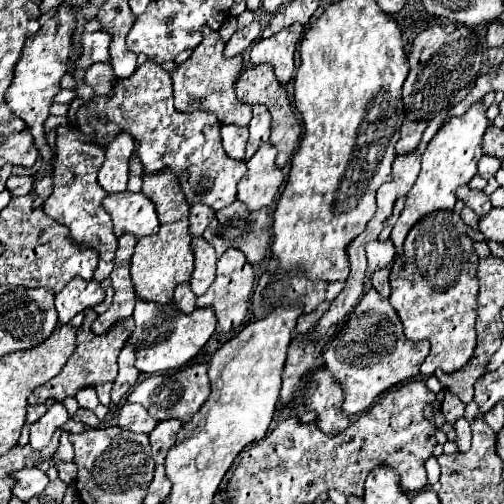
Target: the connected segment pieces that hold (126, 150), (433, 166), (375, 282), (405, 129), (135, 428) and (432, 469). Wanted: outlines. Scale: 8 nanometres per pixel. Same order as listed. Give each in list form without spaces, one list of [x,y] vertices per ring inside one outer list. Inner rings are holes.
[[[118,134],[104,148],[106,160],[98,172],[100,186],[108,192],[124,192],[128,182],[128,160],[134,150],[134,140],[130,134]]]
[[[480,102],[480,104],[470,106],[470,110],[464,116],[450,118],[434,134],[426,152],[422,154],[422,170],[420,170],[420,176],[414,182],[412,190],[408,192],[406,208],[402,210],[398,222],[392,228],[392,234],[390,234],[390,240],[394,242],[398,256],[402,256],[402,244],[404,244],[408,230],[422,216],[426,216],[432,210],[440,210],[440,208],[452,210],[454,208],[456,188],[468,184],[472,180],[472,176],[478,172],[476,164],[478,164],[478,158],[482,158],[482,136],[484,136],[488,126],[490,126],[490,122],[486,118],[486,106]]]
[[[392,264],[385,269],[380,270],[380,272],[374,272],[372,274],[372,286],[382,294],[382,296],[390,296],[390,284],[389,275],[392,268]]]
[[[404,122],[402,126],[402,138],[396,144],[396,152],[398,154],[408,154],[410,150],[416,150],[422,134],[426,130],[426,122]]]
[[[124,402],[124,406],[120,406],[118,412],[118,426],[130,432],[142,432],[142,434],[150,434],[156,428],[156,422],[142,406],[138,404],[130,404]]]
[[[434,456],[426,462],[426,472],[428,472],[428,484],[434,486],[438,482],[438,478],[440,478],[440,466],[438,466]]]

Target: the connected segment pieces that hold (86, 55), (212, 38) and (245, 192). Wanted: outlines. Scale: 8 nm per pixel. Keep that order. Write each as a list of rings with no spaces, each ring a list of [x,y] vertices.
[[[86,32],[82,36],[82,46],[84,46],[84,52],[78,60],[78,68],[86,70],[96,62],[110,62],[110,56],[108,56],[110,36],[106,32]]]
[[[202,28],[204,40],[194,48],[192,56],[176,66],[176,70],[170,74],[174,82],[174,108],[178,112],[194,112],[194,110],[206,110],[214,114],[220,124],[234,124],[234,126],[248,126],[252,118],[252,108],[248,104],[238,102],[234,84],[238,80],[238,74],[242,72],[242,56],[226,58],[224,42],[220,40],[218,32]]]
[[[266,142],[258,148],[258,152],[246,162],[248,172],[238,182],[238,200],[246,204],[250,212],[260,208],[270,208],[276,200],[280,186],[284,182],[284,174],[274,164],[276,148],[272,142]]]

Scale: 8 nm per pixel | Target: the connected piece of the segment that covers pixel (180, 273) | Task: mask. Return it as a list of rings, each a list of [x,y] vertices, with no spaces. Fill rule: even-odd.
[[[162,170],[158,174],[146,174],[142,176],[142,180],[144,180],[142,194],[150,198],[156,206],[156,214],[160,218],[160,232],[156,236],[138,240],[134,256],[132,256],[132,266],[130,266],[132,284],[134,284],[138,298],[148,300],[148,302],[168,304],[172,302],[174,288],[182,282],[188,282],[194,270],[194,258],[190,250],[192,236],[188,232],[190,204],[184,200],[180,184],[170,170]]]

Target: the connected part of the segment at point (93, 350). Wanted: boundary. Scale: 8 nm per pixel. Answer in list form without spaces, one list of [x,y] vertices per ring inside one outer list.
[[[92,308],[84,312],[84,322],[82,322],[82,326],[76,332],[76,350],[74,350],[74,354],[70,356],[70,360],[66,362],[66,366],[62,368],[62,372],[58,376],[54,376],[48,384],[38,386],[30,394],[30,398],[28,398],[28,404],[30,406],[42,404],[48,398],[54,398],[56,402],[62,402],[68,396],[76,396],[76,392],[82,390],[82,388],[98,386],[98,384],[104,384],[104,382],[114,382],[114,378],[118,374],[116,360],[118,360],[118,354],[120,354],[120,350],[124,348],[124,344],[126,344],[126,340],[130,336],[130,330],[124,326],[124,322],[118,322],[108,332],[104,332],[104,334],[98,336],[90,328],[92,322],[96,320],[96,316],[98,314]]]

